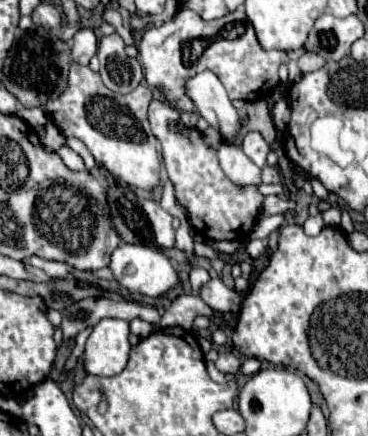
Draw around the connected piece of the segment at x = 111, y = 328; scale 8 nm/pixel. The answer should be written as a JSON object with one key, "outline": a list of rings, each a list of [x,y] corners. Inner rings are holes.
{"outline":[[[101,319],[87,339],[85,371],[89,375],[117,375],[127,365],[129,357],[129,321]]]}

